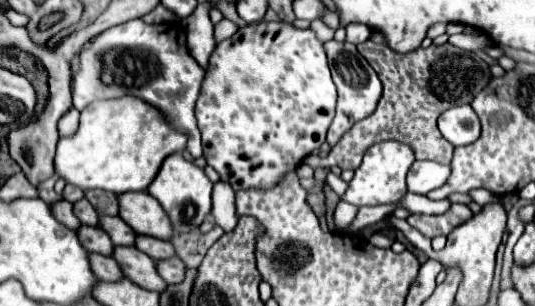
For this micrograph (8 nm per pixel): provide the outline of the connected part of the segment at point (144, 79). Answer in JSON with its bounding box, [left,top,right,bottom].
[73,20,205,158]

